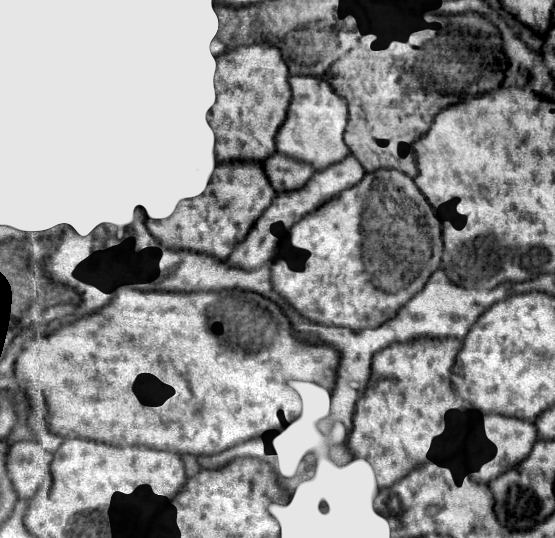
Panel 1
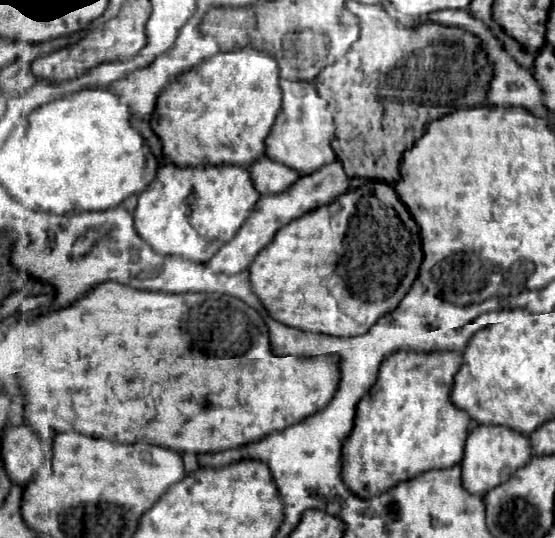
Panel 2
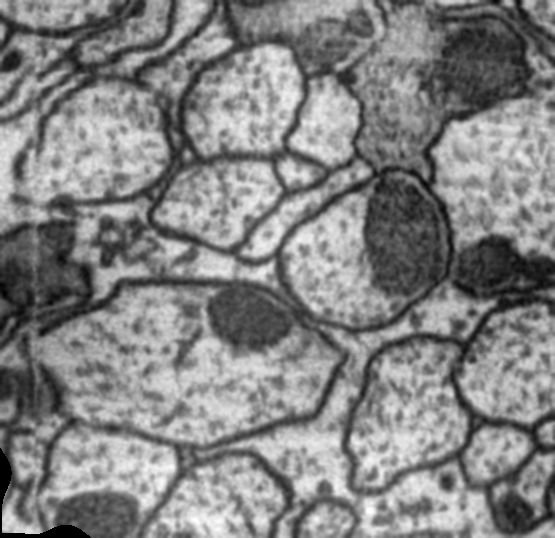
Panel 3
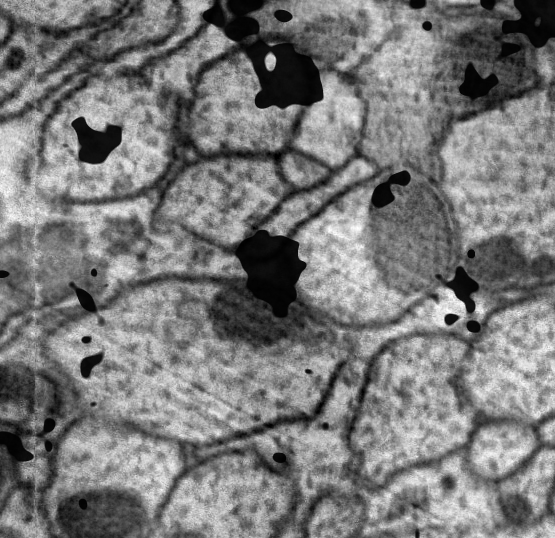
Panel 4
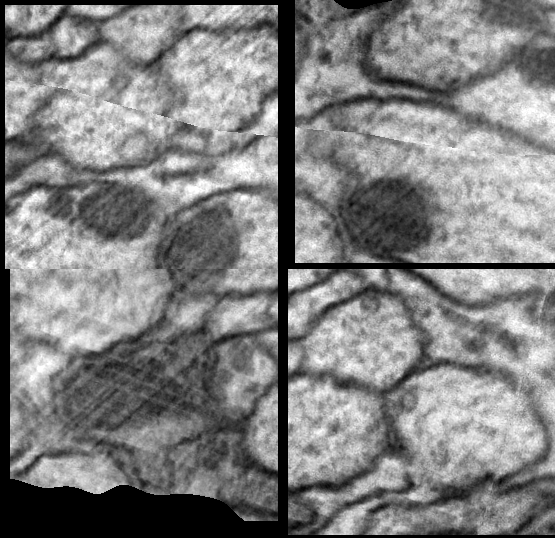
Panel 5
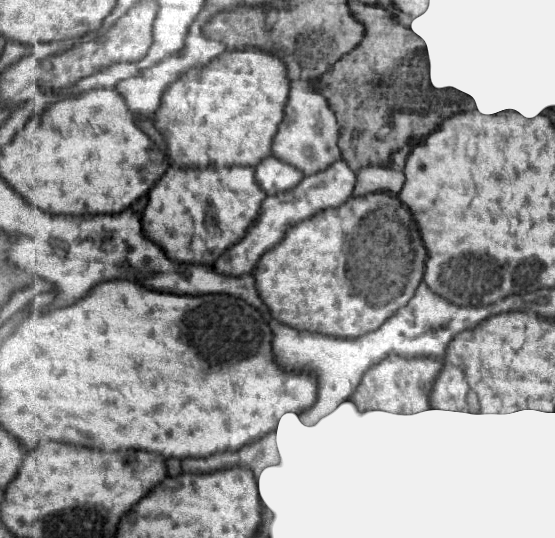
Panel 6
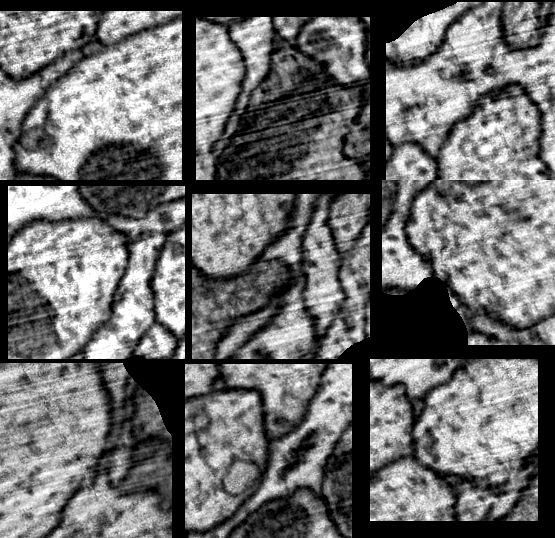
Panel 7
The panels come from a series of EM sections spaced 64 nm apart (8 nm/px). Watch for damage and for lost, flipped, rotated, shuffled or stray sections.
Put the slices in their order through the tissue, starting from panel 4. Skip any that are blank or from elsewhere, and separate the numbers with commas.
4, 3, 1, 2, 6, 5, 7

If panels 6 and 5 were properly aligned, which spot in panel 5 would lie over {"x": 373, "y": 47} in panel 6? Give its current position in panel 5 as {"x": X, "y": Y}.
{"x": 148, "y": 441}

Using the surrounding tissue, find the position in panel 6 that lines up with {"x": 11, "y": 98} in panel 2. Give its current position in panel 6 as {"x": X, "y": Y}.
{"x": 23, "y": 96}

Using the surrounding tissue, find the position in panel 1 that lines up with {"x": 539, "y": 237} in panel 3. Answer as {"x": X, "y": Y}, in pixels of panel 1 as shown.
{"x": 537, "y": 225}

